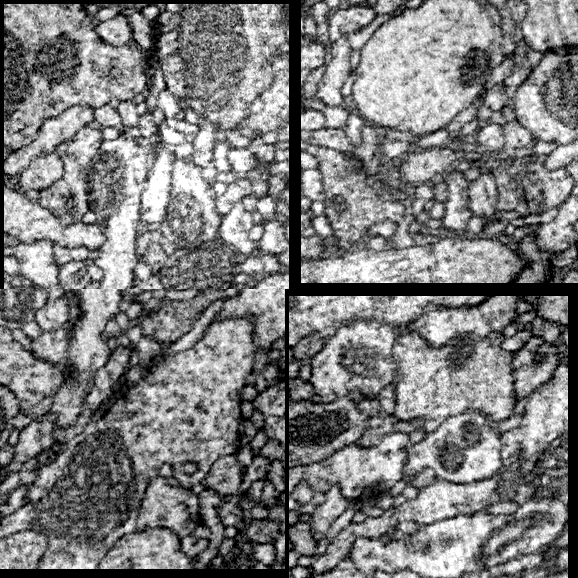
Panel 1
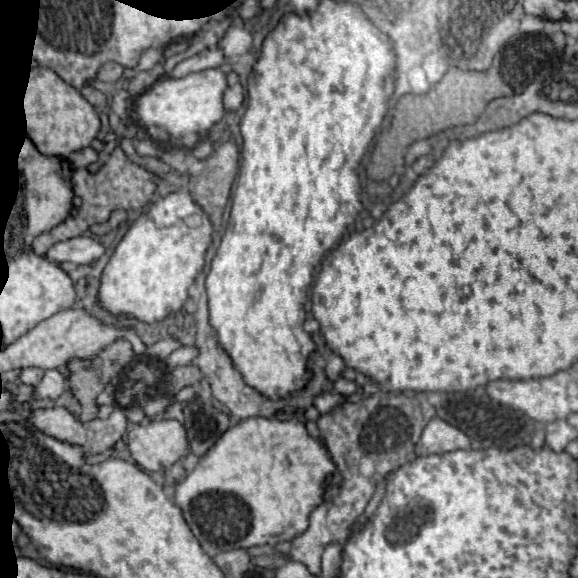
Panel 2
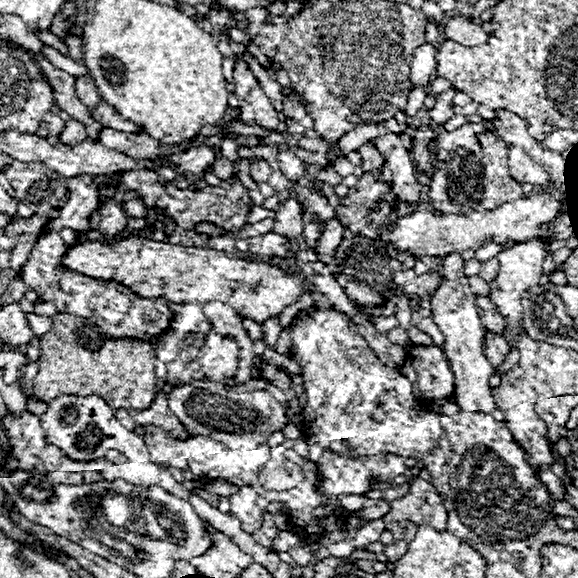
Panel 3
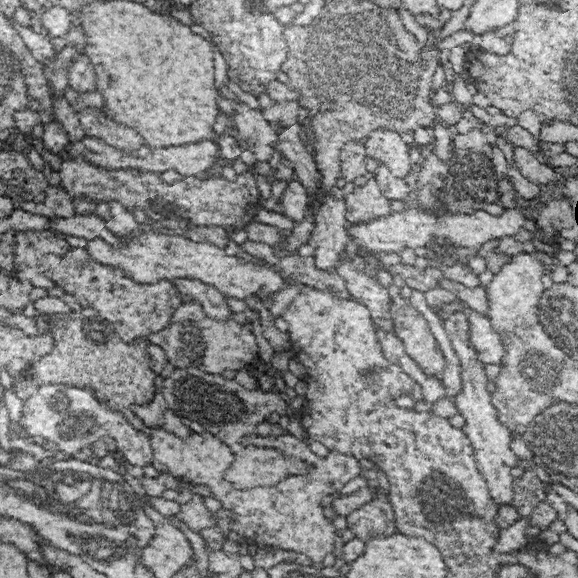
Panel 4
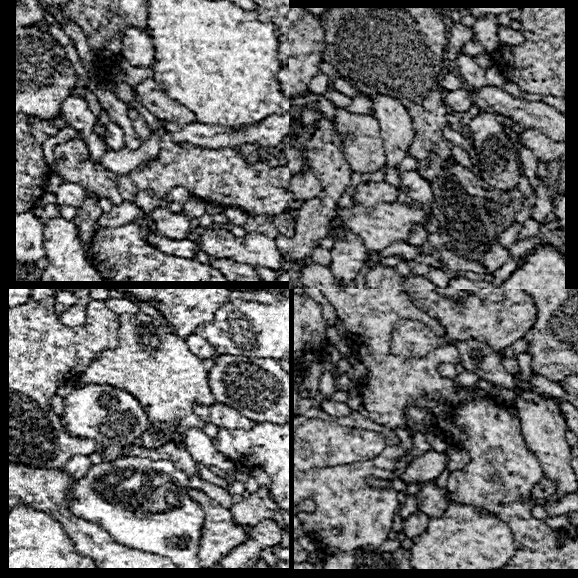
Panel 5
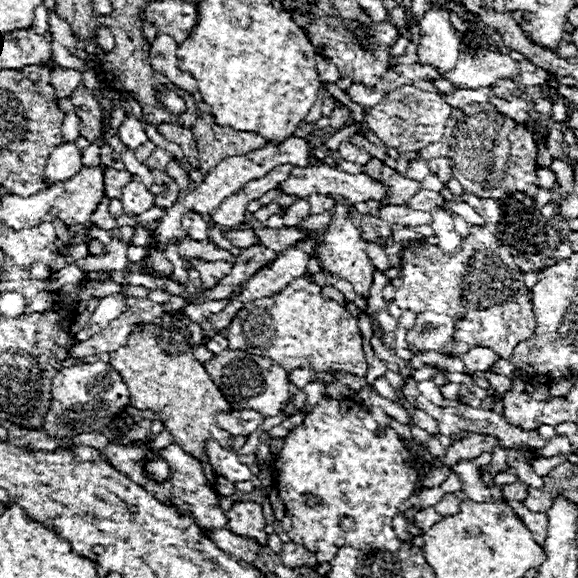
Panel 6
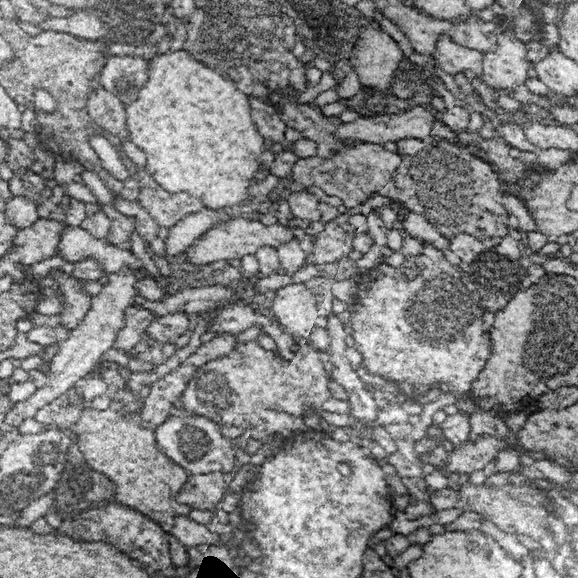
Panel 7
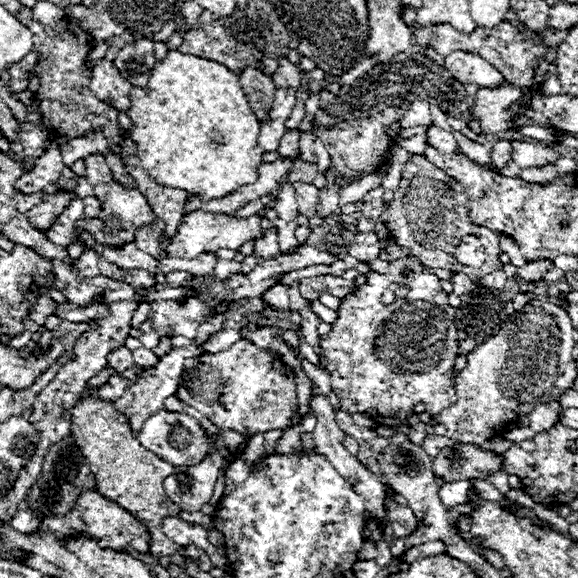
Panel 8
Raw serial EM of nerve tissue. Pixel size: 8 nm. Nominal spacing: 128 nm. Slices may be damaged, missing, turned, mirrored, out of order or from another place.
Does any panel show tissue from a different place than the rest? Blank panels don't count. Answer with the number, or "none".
2

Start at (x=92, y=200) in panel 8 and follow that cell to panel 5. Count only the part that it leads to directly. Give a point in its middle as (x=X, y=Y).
(x=220, y=177)

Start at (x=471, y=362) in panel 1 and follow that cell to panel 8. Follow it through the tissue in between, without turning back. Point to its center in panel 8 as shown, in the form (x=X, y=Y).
(x=125, y=471)

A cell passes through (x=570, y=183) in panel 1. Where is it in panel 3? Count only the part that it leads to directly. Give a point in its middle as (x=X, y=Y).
(x=35, y=184)

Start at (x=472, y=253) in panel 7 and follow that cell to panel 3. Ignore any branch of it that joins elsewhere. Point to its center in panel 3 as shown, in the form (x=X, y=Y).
(x=371, y=159)

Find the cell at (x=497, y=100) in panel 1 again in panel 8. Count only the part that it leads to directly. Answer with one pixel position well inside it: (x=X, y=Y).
(x=135, y=62)

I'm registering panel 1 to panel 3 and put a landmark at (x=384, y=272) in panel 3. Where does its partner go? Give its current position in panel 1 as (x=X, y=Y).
(x=178, y=280)

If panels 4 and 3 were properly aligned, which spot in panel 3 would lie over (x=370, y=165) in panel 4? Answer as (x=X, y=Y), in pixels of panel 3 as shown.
(x=362, y=171)

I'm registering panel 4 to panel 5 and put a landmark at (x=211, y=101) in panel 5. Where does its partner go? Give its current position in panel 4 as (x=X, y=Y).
(x=151, y=124)

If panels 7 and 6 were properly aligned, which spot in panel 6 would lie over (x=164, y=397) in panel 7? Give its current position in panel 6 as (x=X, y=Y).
(x=211, y=339)

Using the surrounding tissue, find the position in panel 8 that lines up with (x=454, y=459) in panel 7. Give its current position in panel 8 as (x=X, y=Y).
(x=428, y=481)

